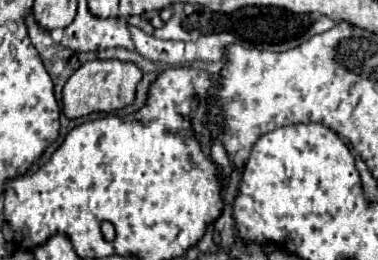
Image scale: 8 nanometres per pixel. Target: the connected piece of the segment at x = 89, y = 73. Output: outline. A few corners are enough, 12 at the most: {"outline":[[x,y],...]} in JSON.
{"outline":[[92,60],[62,90],[68,118],[134,100],[134,62]]}

